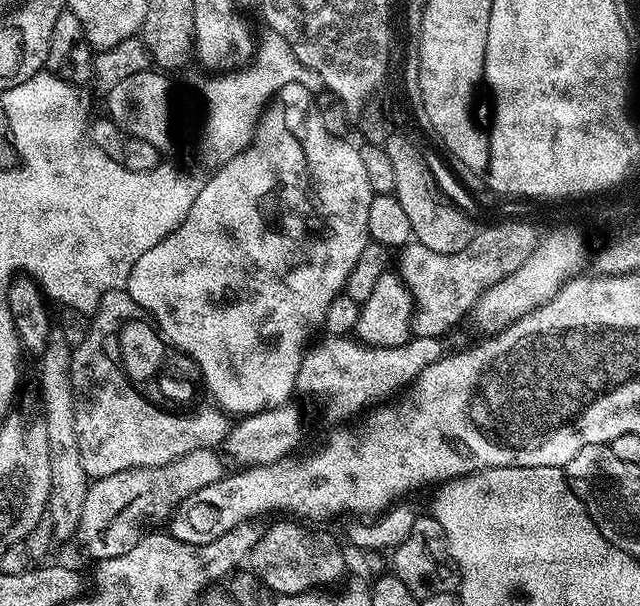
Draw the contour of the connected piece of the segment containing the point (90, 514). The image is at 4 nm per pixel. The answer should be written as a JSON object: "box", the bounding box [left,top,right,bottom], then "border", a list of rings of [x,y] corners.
{"box":[77,448,225,561],"border":[[[202,448],[160,468],[130,468],[100,480],[92,479],[87,486],[77,533],[77,540],[87,547],[92,561],[129,554],[129,550],[137,546],[142,536],[170,521],[181,501],[220,480],[225,474],[225,468],[224,457],[219,457],[219,454],[214,448]]]}

